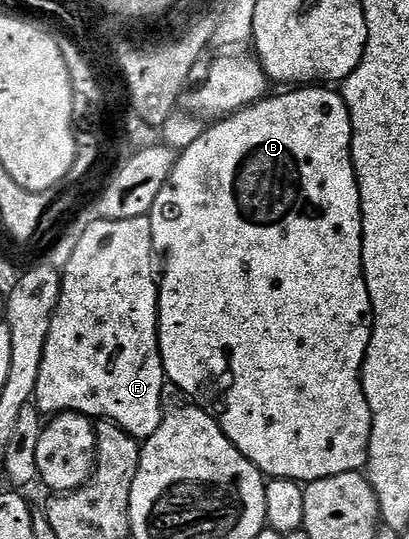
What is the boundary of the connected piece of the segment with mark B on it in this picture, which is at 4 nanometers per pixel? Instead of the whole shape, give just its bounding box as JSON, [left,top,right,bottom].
[148,86,374,485]

